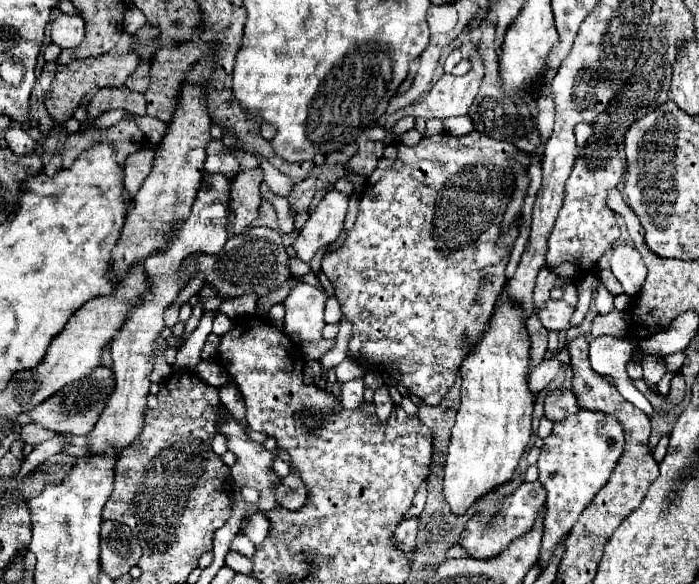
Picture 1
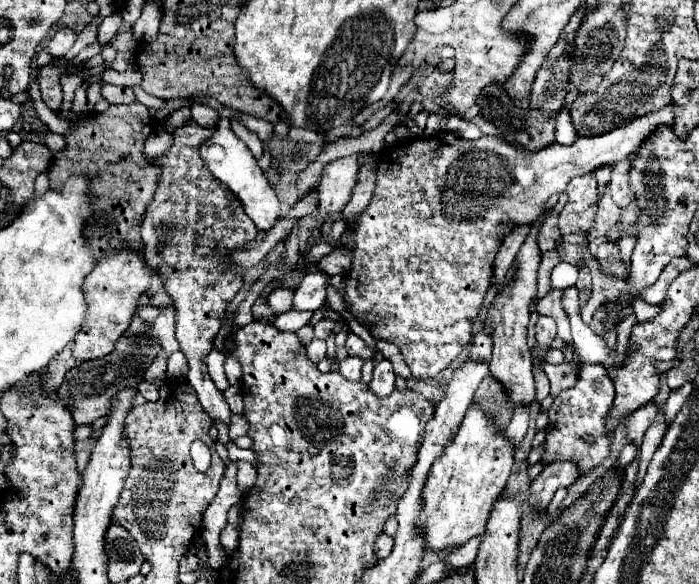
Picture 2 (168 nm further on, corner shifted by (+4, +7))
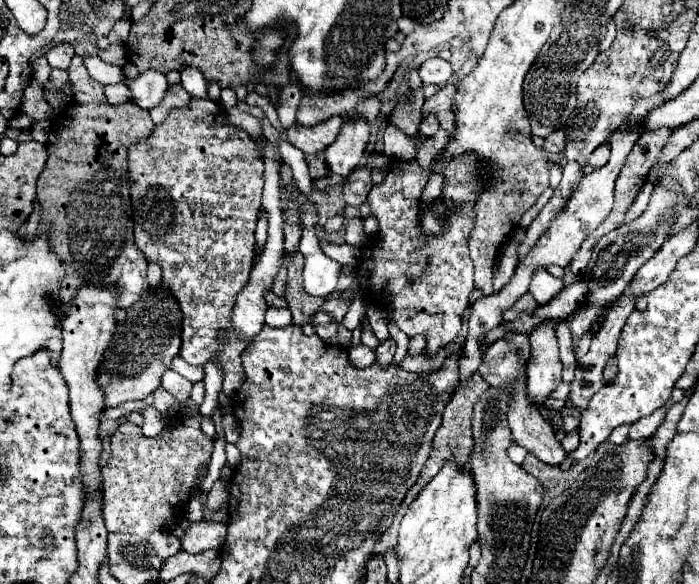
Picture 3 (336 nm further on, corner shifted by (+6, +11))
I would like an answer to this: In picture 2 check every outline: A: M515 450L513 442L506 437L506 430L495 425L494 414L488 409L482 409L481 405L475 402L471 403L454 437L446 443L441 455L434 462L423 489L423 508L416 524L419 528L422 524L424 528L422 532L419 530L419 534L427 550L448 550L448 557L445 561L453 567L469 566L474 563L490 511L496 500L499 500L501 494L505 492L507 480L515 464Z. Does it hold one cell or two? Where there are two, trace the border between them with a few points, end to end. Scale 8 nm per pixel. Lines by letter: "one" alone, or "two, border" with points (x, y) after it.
A: two, border (481, 536), (473, 536), (461, 546), (453, 546), (448, 550)

